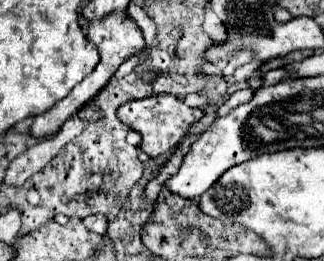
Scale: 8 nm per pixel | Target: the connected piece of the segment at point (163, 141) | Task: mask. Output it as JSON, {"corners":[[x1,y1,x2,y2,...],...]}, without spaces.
{"corners":[[154,94,148,98,140,98,140,100,132,100,132,102,122,104,116,114,122,124,126,124,128,128,136,130,142,136,140,150,144,150,150,158,156,158,156,156,168,154,184,138,188,126,192,122,198,122,204,116,204,110,186,106,174,94]]}

